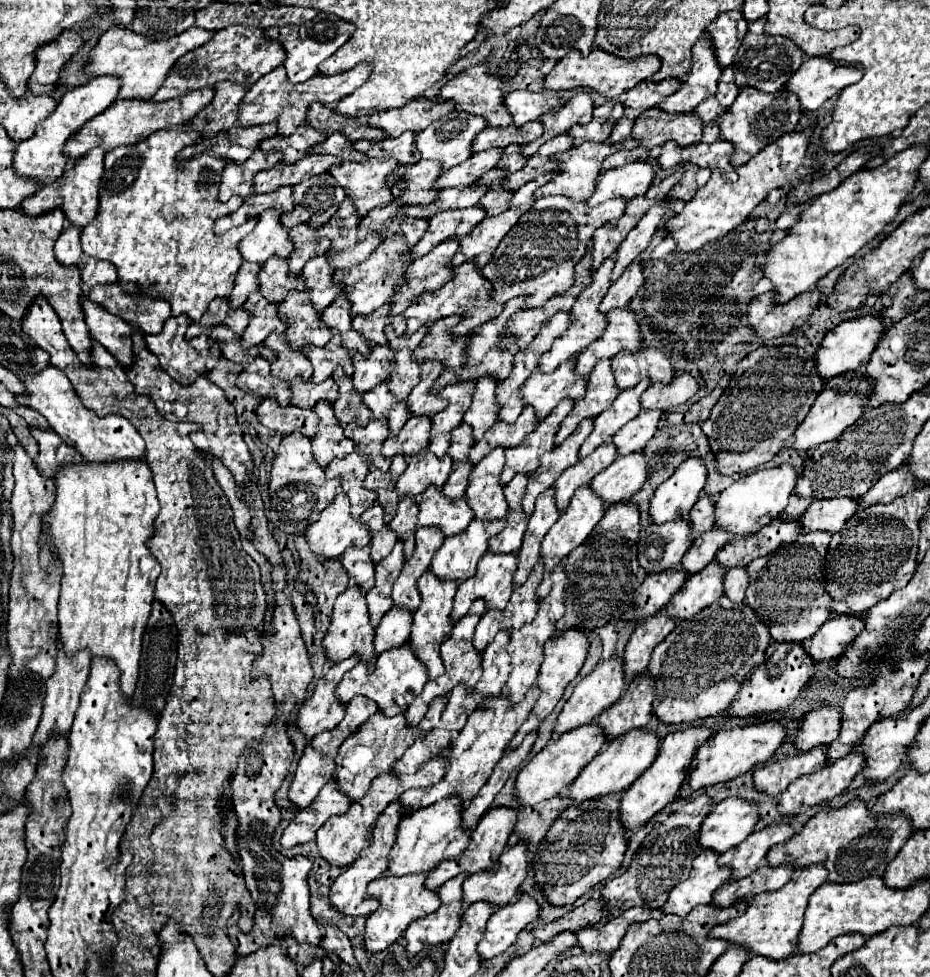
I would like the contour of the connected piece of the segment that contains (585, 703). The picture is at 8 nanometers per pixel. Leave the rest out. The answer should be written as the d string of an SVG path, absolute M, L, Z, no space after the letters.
M611 657L599 665L595 665L595 669L581 679L581 683L575 687L571 699L565 703L563 711L559 713L557 725L553 729L553 733L563 735L565 731L573 731L585 723L591 723L597 719L597 715L601 715L601 711L605 711L605 707L611 707L613 703L617 703L623 695L623 689L627 687L625 677L623 677L623 661L617 657Z

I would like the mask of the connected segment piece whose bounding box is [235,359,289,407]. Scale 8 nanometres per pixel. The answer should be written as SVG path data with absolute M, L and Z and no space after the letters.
M253 359L251 363L247 363L239 373L235 385L243 391L255 393L261 399L273 397L281 407L289 403L289 383L273 377L265 359Z

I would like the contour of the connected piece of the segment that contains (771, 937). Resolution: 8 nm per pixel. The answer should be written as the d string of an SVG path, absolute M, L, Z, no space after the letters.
M821 865L805 867L805 869L797 871L797 875L779 891L757 895L749 903L747 911L741 917L733 919L725 925L713 927L709 931L709 937L725 939L725 941L735 943L739 947L745 947L751 955L761 955L761 957L767 957L767 959L773 959L773 961L787 959L797 949L797 935L799 935L801 925L803 925L803 911L807 907L807 899L825 881L827 881L825 867L821 867Z

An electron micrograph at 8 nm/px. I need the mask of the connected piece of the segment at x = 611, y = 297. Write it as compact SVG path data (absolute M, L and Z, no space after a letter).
M633 261L625 271L623 275L609 287L607 295L603 297L601 305L599 305L599 311L601 313L609 313L611 309L621 309L621 307L627 307L631 297L641 289L643 285L643 269L639 265L639 261Z

